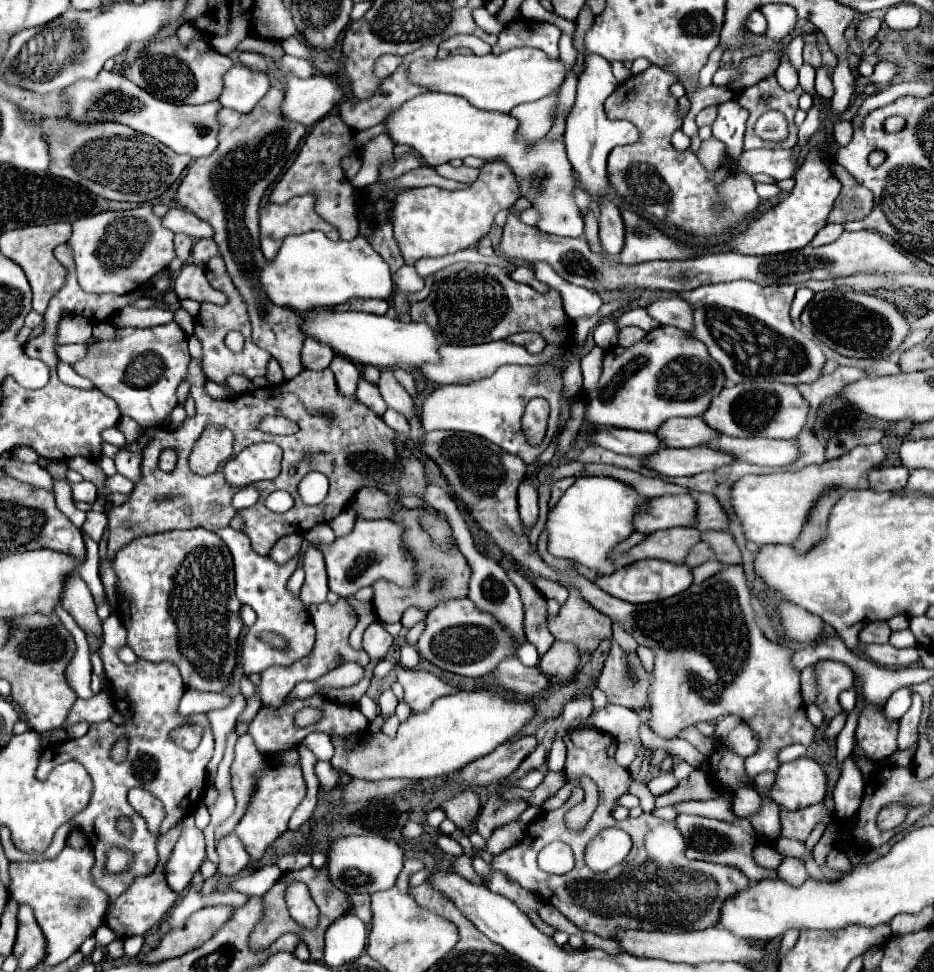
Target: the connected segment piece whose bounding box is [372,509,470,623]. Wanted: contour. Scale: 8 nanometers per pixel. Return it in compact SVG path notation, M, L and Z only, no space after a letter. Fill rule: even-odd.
M398 509L392 513L392 521L400 523L404 527L404 547L410 551L410 555L416 561L422 561L422 583L416 583L412 587L398 587L386 579L378 579L372 589L374 589L374 613L380 621L384 623L398 623L402 613L408 607L418 607L422 611L432 611L434 607L450 601L450 599L462 599L468 597L468 581L470 581L470 567L466 557L458 551L458 549L450 549L450 551L440 551L432 545L430 537L420 529L418 525L418 517L424 511L420 509Z

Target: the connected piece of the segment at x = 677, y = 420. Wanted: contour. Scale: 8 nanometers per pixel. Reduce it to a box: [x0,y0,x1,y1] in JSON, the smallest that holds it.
[656,417,718,447]

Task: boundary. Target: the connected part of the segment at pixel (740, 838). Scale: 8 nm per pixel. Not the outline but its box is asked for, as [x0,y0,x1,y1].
[676,815,776,881]

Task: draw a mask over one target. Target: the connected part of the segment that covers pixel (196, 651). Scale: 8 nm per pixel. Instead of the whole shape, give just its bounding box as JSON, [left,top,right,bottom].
[114,527,244,693]

